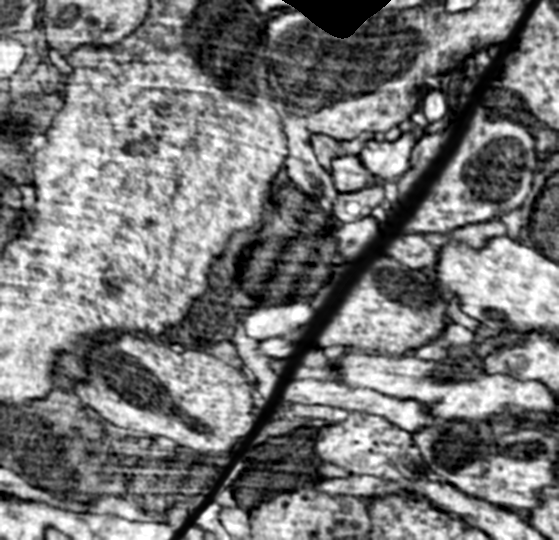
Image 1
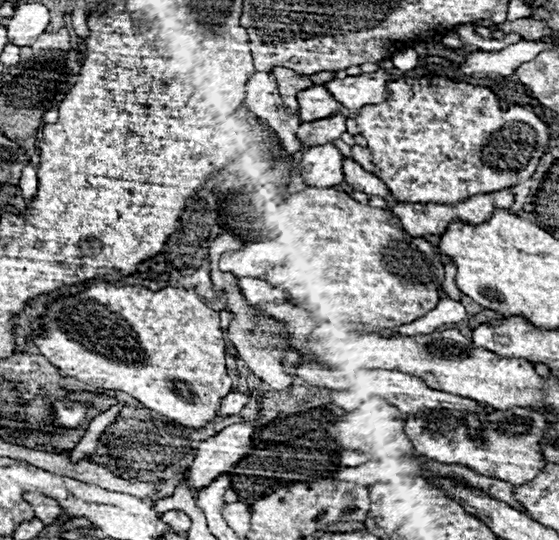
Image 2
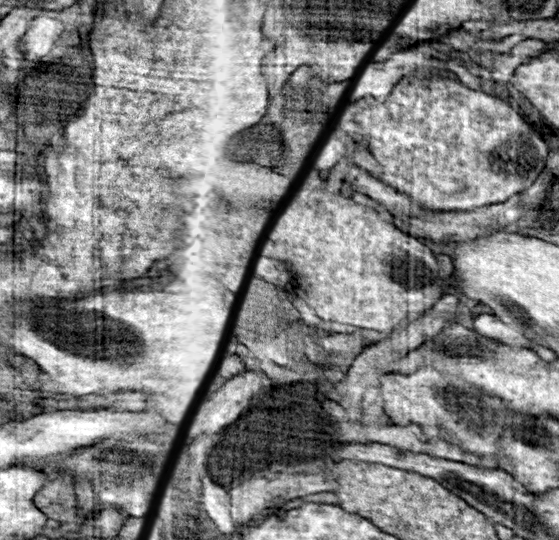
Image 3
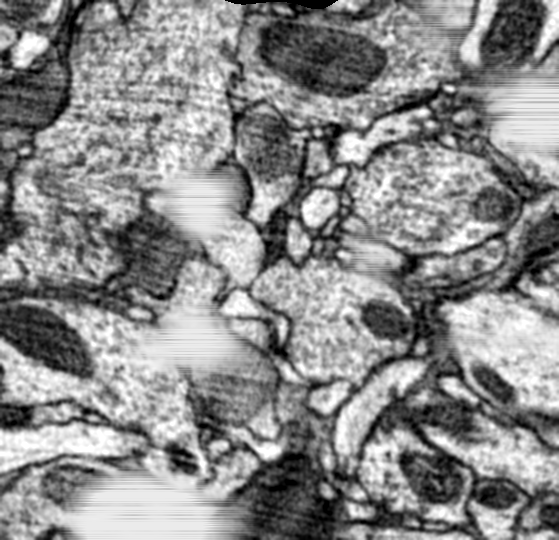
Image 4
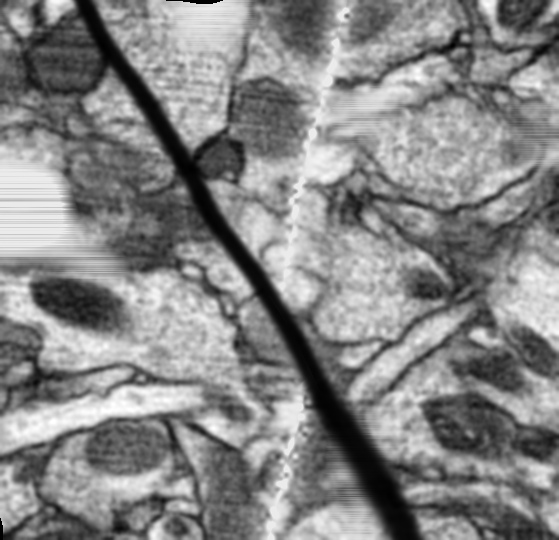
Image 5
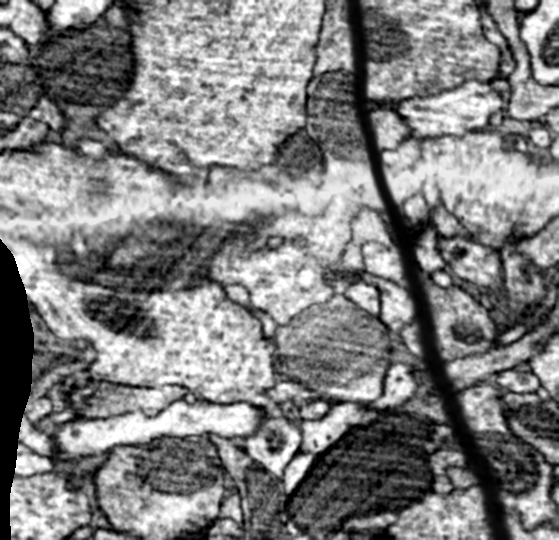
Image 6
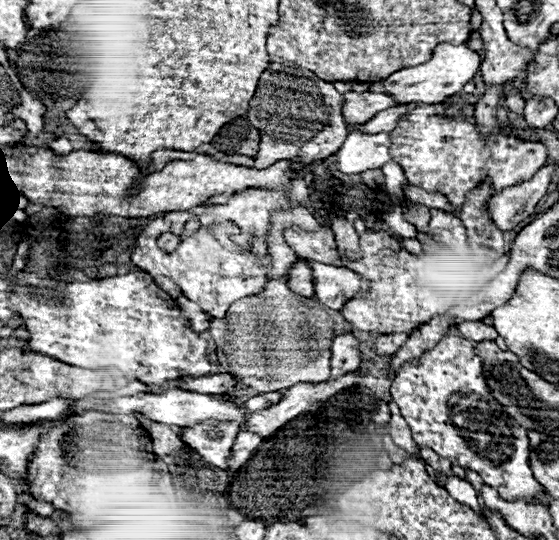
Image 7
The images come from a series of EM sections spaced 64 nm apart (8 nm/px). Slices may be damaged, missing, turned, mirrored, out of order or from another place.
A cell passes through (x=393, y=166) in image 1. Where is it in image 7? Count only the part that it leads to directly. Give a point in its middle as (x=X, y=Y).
(x=446, y=74)

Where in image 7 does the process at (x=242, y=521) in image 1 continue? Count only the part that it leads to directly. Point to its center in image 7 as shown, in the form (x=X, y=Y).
(x=252, y=533)

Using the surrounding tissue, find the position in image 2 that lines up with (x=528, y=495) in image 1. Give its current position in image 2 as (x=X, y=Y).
(x=505, y=469)

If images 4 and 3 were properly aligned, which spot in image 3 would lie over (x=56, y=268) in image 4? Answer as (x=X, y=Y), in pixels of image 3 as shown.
(x=99, y=267)

